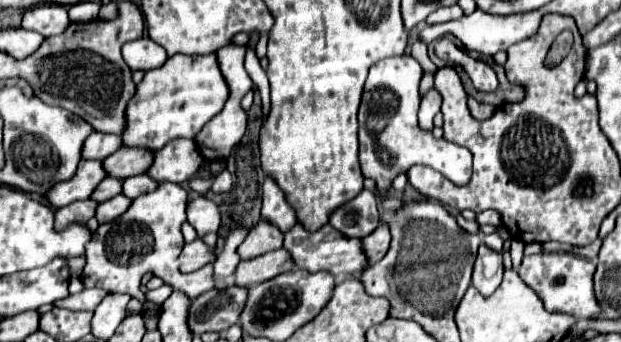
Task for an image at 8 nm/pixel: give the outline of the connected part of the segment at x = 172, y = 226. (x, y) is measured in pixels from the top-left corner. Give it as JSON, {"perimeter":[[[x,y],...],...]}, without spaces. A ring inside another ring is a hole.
{"perimeter":[[[163,181],[157,191],[145,193],[133,201],[133,205],[115,221],[99,225],[85,251],[85,267],[81,275],[83,287],[101,287],[107,293],[129,293],[142,304],[144,316],[160,316],[161,306],[148,302],[139,283],[145,273],[161,277],[173,269],[179,269],[179,253],[185,245],[181,225],[187,221],[187,191],[181,185]]]}

